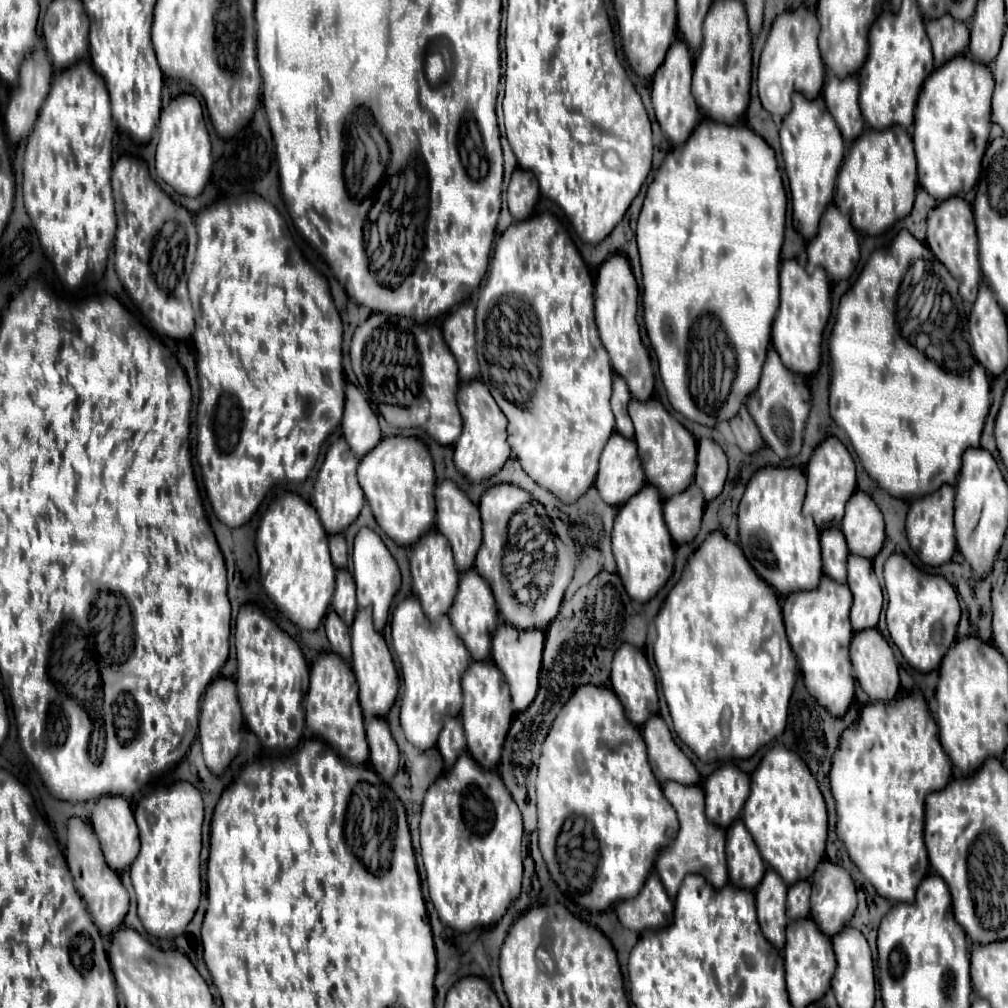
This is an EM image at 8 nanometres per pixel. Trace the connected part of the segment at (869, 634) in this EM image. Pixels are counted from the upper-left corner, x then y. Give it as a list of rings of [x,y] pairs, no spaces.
[[[861,631],[861,635],[853,635],[851,639],[851,661],[855,669],[855,677],[861,685],[861,689],[869,695],[869,699],[889,703],[899,693],[899,669],[895,655],[883,635],[879,631]]]

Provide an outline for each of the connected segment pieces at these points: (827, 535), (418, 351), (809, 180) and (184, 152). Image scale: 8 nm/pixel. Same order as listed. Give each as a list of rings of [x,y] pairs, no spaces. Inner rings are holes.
[[[839,529],[821,531],[821,555],[825,575],[837,583],[847,583],[847,543]]]
[[[371,315],[363,325],[359,325],[355,329],[355,335],[351,341],[351,363],[353,363],[353,371],[357,375],[359,387],[365,391],[365,395],[371,403],[375,403],[375,405],[399,405],[399,407],[407,407],[407,409],[411,409],[413,405],[421,405],[423,407],[423,425],[411,425],[411,427],[423,427],[427,431],[427,435],[433,437],[439,445],[453,445],[457,441],[457,435],[461,435],[461,415],[457,415],[457,389],[459,389],[457,361],[453,359],[453,355],[449,355],[449,349],[445,347],[445,341],[441,339],[441,331],[435,325],[425,325],[425,327],[417,327],[417,323],[409,323],[409,319],[397,319],[391,315]]]
[[[793,95],[791,101],[793,109],[789,113],[789,119],[783,119],[779,131],[781,153],[791,189],[793,227],[803,235],[803,239],[813,239],[817,235],[823,211],[833,201],[837,173],[845,157],[845,139],[841,139],[841,131],[835,119],[829,115],[825,101],[821,97],[809,101],[803,95]]]
[[[181,95],[173,99],[161,113],[159,143],[155,155],[157,177],[167,183],[175,193],[197,197],[205,189],[211,175],[211,143],[203,119],[203,109],[193,95]]]

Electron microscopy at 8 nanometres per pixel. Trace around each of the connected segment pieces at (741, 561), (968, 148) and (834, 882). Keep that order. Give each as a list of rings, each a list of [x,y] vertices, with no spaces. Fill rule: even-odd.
[[[715,531],[711,533],[705,543],[689,557],[683,575],[679,579],[679,583],[671,589],[671,593],[667,595],[657,619],[655,619],[655,627],[657,627],[657,641],[655,641],[655,663],[659,669],[659,677],[661,677],[661,687],[665,687],[663,695],[667,699],[669,705],[669,713],[673,719],[673,729],[677,733],[677,737],[705,763],[713,763],[713,761],[721,761],[721,759],[749,759],[753,757],[763,745],[771,743],[773,739],[777,739],[787,723],[787,711],[789,711],[789,699],[793,693],[793,685],[795,685],[795,675],[797,675],[797,659],[787,643],[785,637],[785,627],[783,627],[783,615],[781,615],[781,607],[777,601],[777,595],[773,595],[773,591],[769,591],[769,587],[765,587],[765,583],[761,583],[761,577],[753,571],[753,567],[749,567],[749,563],[745,563],[745,557],[741,555],[741,549],[731,543],[723,533]],[[773,635],[779,635],[781,645],[779,645],[779,659],[773,659],[769,655],[769,651],[765,651],[765,641],[771,639]]]
[[[967,55],[945,63],[925,81],[915,109],[913,145],[919,185],[933,199],[945,201],[975,187],[991,131],[991,93],[993,75],[989,67],[973,63]]]
[[[825,859],[825,861],[821,861],[821,867],[815,871],[815,875],[811,879],[811,887],[813,887],[811,919],[817,923],[817,927],[823,935],[835,937],[843,927],[849,925],[849,921],[857,909],[857,895],[855,895],[853,879],[843,867]]]

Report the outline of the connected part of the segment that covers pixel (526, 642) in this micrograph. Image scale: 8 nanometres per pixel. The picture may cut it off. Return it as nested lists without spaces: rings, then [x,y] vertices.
[[[499,625],[499,629],[493,635],[493,655],[491,661],[495,667],[503,673],[509,689],[511,689],[511,701],[513,701],[513,711],[525,711],[539,687],[539,671],[541,671],[541,653],[543,653],[543,631],[513,631],[513,627]]]

